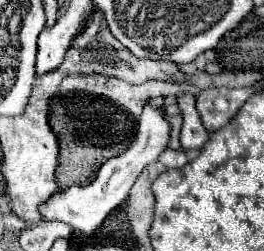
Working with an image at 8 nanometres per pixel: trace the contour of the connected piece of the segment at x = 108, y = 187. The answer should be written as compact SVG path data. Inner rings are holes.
M146 105L144 111L142 111L142 117L140 117L140 125L138 125L138 135L134 139L134 143L118 157L114 159L108 159L100 171L98 171L98 177L96 181L92 181L90 185L86 187L70 187L66 191L58 191L56 195L52 195L42 207L40 207L40 213L44 215L46 221L64 221L68 225L72 225L74 229L78 229L80 233L84 235L92 235L104 221L104 217L114 211L128 195L134 179L140 175L140 171L158 159L158 155L166 149L166 143L170 139L170 125L168 121L164 119L164 111L162 109L156 109L156 107L150 107Z

